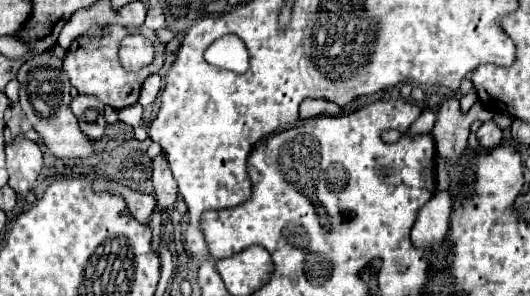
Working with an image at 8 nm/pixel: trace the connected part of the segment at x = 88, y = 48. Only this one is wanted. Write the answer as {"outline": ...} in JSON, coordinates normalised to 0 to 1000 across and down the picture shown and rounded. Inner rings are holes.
{"outline":[[[204,84],[200,98],[166,98],[166,111],[155,111],[151,125],[143,125],[121,193],[121,240],[132,260],[132,280],[147,301],[151,321],[177,321],[185,328],[196,355],[208,355],[211,368],[234,368],[245,361],[260,341],[264,328],[264,294],[272,280],[272,267],[287,247],[298,247],[311,209],[309,169],[313,145],[302,145],[294,125],[291,98],[279,91],[253,91],[253,105],[264,105],[268,118],[283,125],[292,162],[292,196],[287,220],[279,220],[279,233],[268,233],[260,247],[238,247],[223,206],[223,159],[226,139],[245,111],[245,98],[226,91],[226,84]]]}

